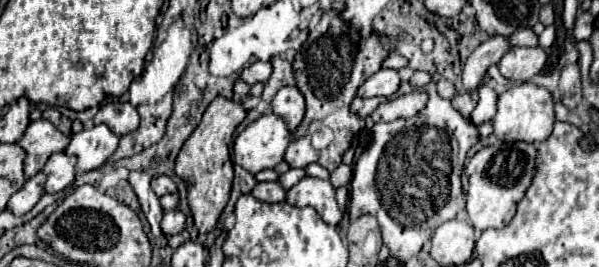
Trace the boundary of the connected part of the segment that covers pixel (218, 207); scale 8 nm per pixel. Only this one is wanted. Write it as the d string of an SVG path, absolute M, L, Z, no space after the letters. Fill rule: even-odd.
M221 96L215 98L207 106L201 122L197 124L193 134L187 138L187 142L183 144L177 156L175 174L183 178L187 186L187 202L191 208L193 224L199 230L199 234L207 234L217 226L217 220L229 200L231 182L233 182L233 162L229 154L229 142L235 128L243 122L245 114L247 112L243 110L241 104L235 104L233 100L221 98Z

